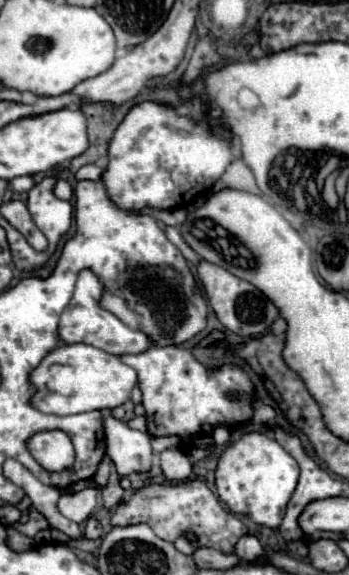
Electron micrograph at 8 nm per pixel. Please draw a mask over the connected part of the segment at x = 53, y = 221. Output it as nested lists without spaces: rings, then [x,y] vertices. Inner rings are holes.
[[[55,177],[43,179],[41,183],[37,183],[29,191],[29,199],[27,199],[27,207],[29,207],[31,215],[33,215],[35,225],[41,229],[41,233],[49,241],[47,251],[57,249],[57,241],[71,227],[71,215],[73,215],[71,203],[61,201],[61,199],[57,199],[53,195],[55,181],[57,181]]]

